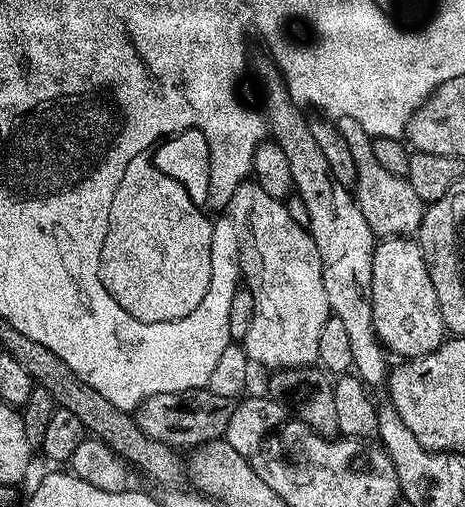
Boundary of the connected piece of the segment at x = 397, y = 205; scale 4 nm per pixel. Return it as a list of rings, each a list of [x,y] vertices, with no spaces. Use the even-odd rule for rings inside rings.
[[[343,118],[339,127],[343,138],[347,138],[347,146],[351,146],[351,154],[355,157],[355,199],[359,210],[363,210],[363,218],[367,218],[367,226],[371,226],[374,237],[412,237],[424,221],[426,201],[421,200],[419,194],[415,194],[415,190],[411,190],[406,177],[388,173],[379,166],[372,150],[373,140],[367,134],[367,130],[363,130],[359,122],[355,122],[355,118]]]

